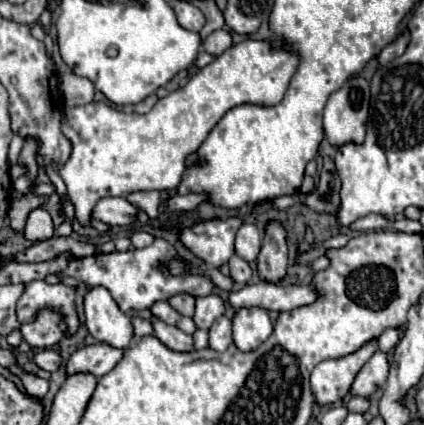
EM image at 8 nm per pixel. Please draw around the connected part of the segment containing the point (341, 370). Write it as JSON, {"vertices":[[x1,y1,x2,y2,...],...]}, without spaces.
{"vertices":[[372,339,366,345,362,345,358,351,354,351,346,357,328,359,328,361,318,363,310,377,316,401,320,405,342,401,348,395,350,385,352,385,354,377,358,375,358,371,362,369,362,365,376,351,378,351,378,341]]}

